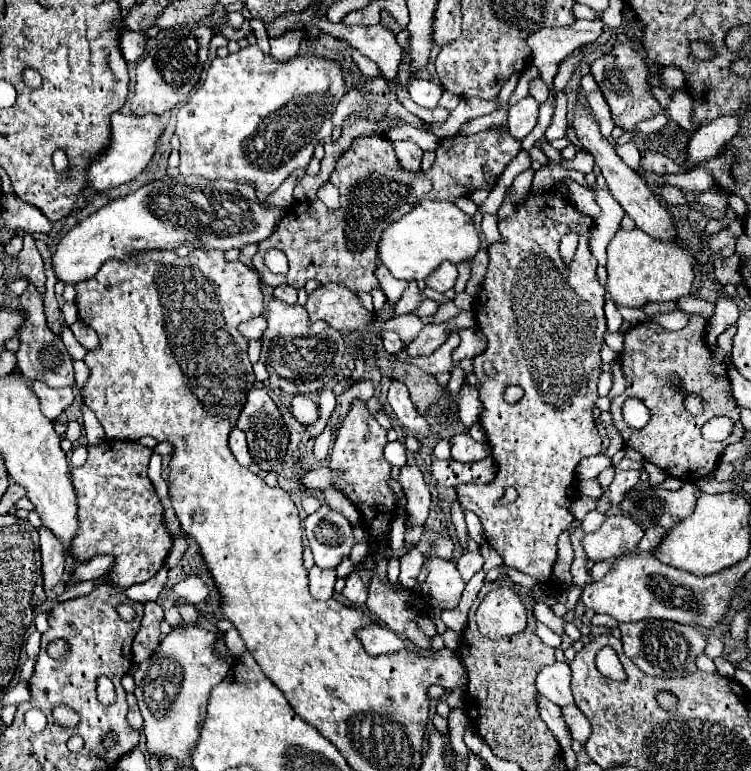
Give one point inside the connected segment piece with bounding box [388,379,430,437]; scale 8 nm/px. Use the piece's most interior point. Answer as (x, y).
(398, 396)

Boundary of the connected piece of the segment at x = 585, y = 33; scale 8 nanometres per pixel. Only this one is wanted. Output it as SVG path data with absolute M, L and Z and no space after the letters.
M576 20L572 26L542 28L528 38L534 66L540 68L540 76L550 90L562 58L566 58L576 48L594 42L602 34L602 28L604 24L600 20Z

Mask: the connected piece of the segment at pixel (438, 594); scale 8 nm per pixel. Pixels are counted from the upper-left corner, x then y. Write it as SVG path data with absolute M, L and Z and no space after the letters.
M428 558L428 578L426 584L430 588L430 596L438 602L442 610L454 610L460 604L464 582L460 578L458 568L452 562L442 558Z

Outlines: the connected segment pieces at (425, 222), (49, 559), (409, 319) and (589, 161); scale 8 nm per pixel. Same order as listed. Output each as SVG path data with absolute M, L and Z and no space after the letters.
M422 200L402 220L390 224L380 242L380 262L396 276L404 280L424 280L444 260L460 264L472 260L480 250L480 234L472 222L472 216L464 214L454 202L448 200Z
M40 526L40 552L42 552L42 578L44 578L44 588L50 590L54 588L64 574L64 562L66 562L66 552L62 542L54 536L52 530Z
M404 314L404 316L396 316L388 322L382 322L378 332L384 330L398 330L402 336L402 342L410 342L416 338L416 334L424 328L424 322L416 316L416 314Z
M582 150L576 154L573 160L566 161L562 159L561 165L567 169L574 169L587 174L593 170L594 158L590 153Z

